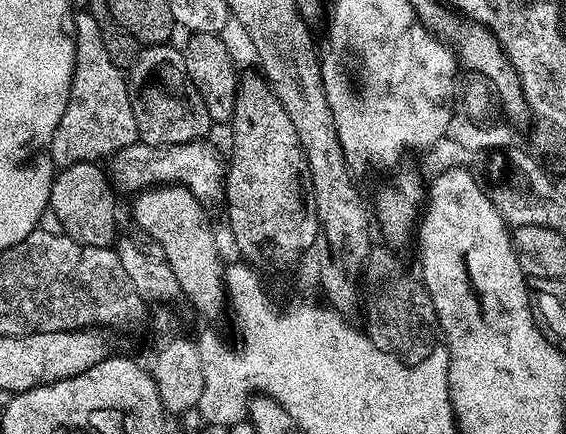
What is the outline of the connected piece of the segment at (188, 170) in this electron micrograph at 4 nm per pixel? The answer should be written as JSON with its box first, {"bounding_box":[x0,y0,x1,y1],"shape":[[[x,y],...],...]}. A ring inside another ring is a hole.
{"bounding_box":[111,141,225,205],"shape":[[[140,141],[132,143],[131,145],[127,145],[121,151],[116,152],[112,156],[111,162],[113,162],[113,171],[111,170],[111,179],[114,184],[118,188],[122,187],[125,191],[131,191],[130,193],[137,193],[141,190],[150,187],[156,187],[158,184],[177,184],[179,186],[185,187],[187,190],[191,192],[204,205],[210,205],[210,203],[221,203],[225,197],[225,176],[223,174],[223,159],[216,155],[215,152],[212,151],[211,148],[208,147],[208,142],[198,141],[196,143],[180,143],[179,145],[167,145],[166,147],[156,147],[155,145],[147,145],[146,143],[142,143]]]}

